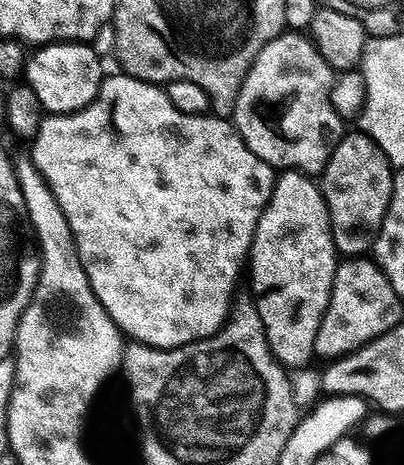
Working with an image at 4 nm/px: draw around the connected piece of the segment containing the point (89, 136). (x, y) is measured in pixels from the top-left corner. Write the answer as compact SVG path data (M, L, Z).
M115 74L109 79L108 76L101 78L94 101L87 103L81 111L72 111L68 115L49 114L42 121L36 138L31 140L30 158L58 205L62 205L62 213L66 213L82 269L108 316L120 326L121 332L129 340L152 347L178 347L210 337L228 319L234 302L232 294L236 291L240 270L243 267L245 270L246 260L252 250L256 223L260 219L260 212L270 201L277 172L269 163L262 161L262 157L250 153L246 141L242 141L235 126L227 118L211 113L182 113L174 109L174 105L170 105L170 97L163 86L135 79L133 75Z

